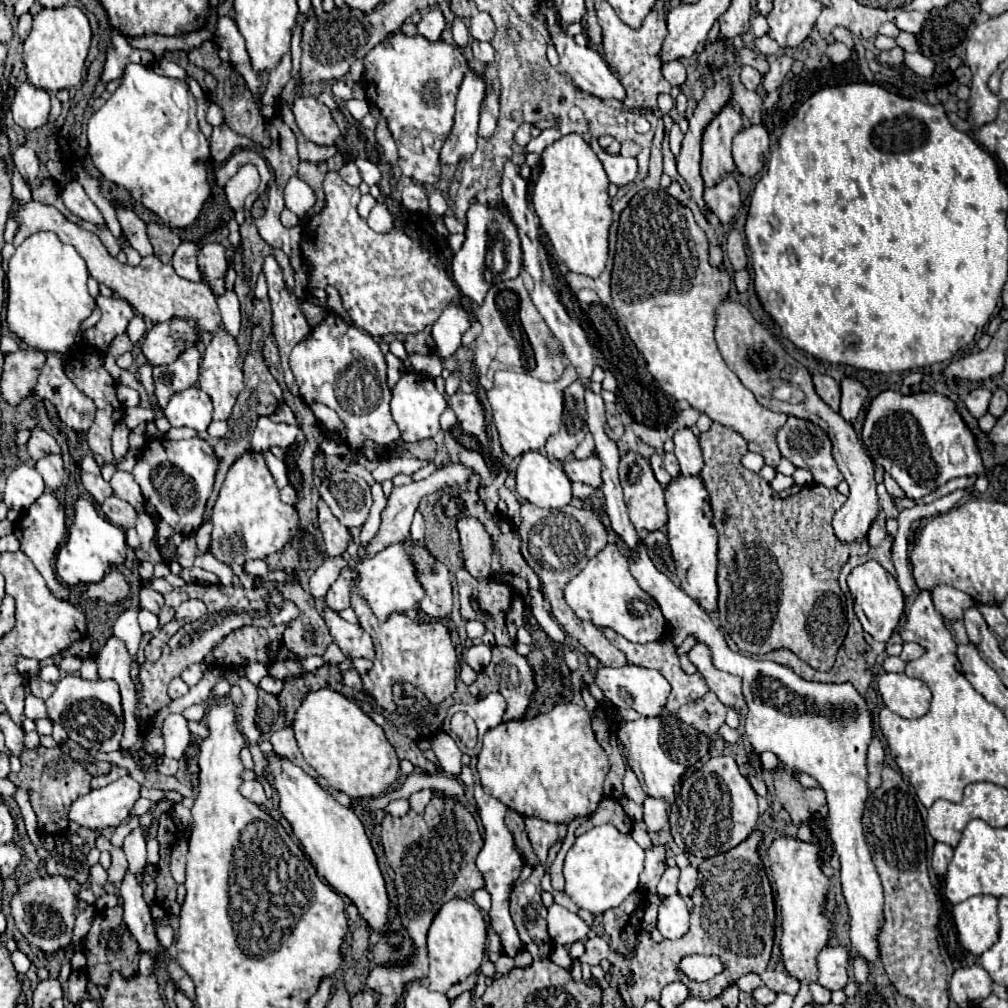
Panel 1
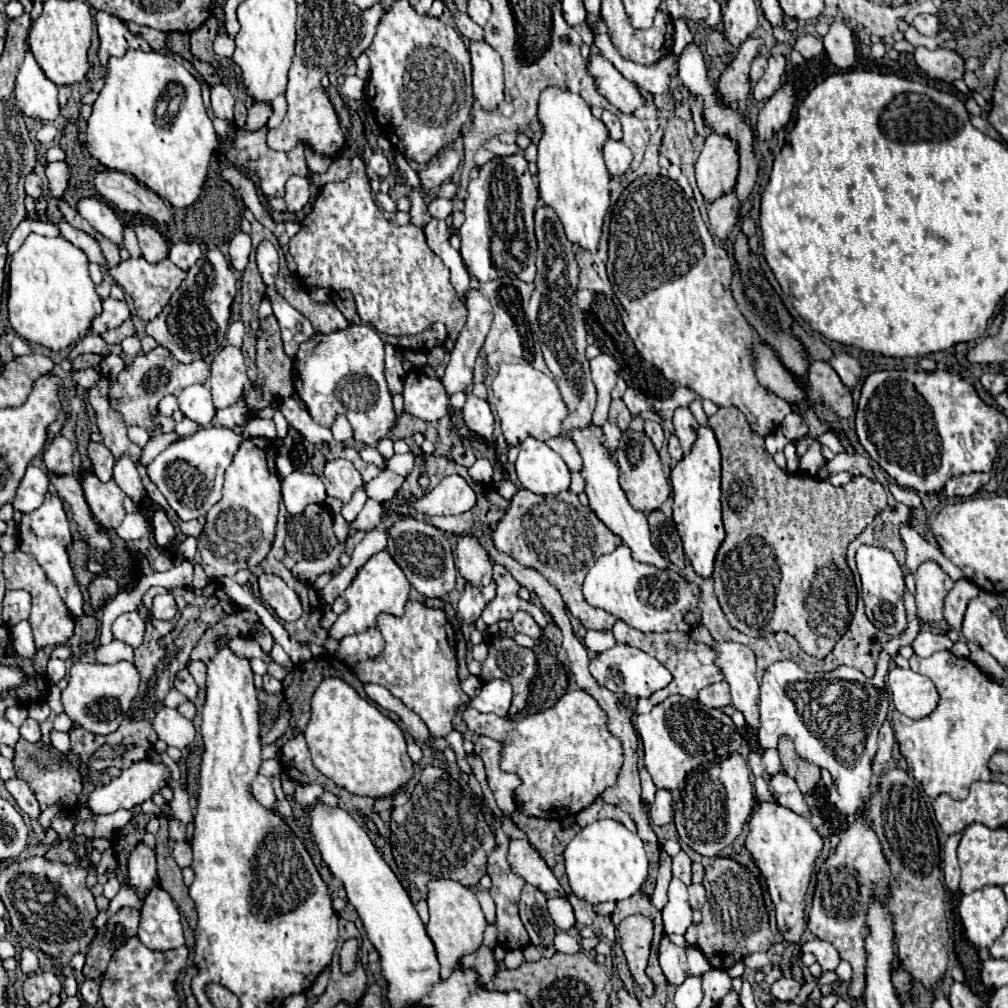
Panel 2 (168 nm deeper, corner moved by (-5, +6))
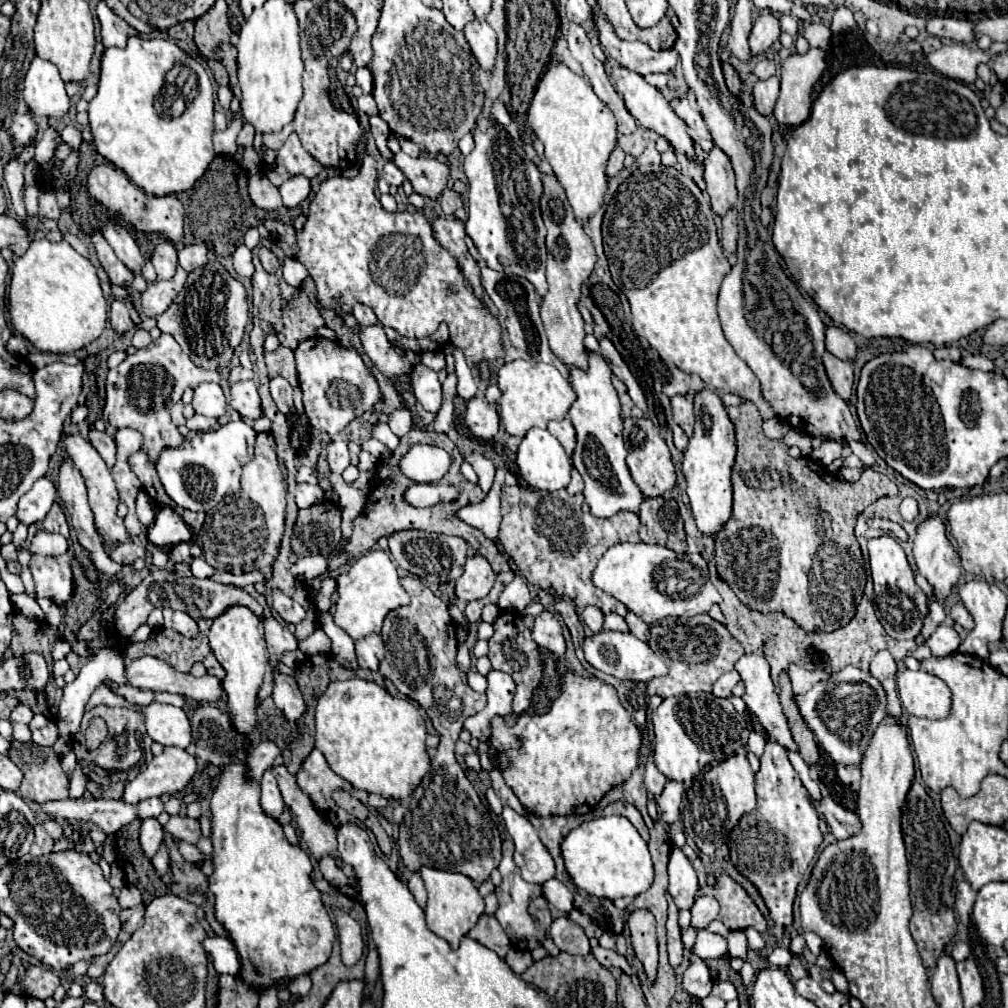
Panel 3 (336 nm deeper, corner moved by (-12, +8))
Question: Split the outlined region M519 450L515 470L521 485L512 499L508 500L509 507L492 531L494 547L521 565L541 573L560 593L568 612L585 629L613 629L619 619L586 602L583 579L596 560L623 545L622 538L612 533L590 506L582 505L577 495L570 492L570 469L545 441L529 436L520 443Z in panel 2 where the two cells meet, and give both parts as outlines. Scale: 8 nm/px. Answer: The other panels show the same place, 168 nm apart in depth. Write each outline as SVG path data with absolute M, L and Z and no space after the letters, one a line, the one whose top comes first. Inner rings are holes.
M529 436L520 443L519 450L515 470L521 488L536 495L557 495L569 490L570 469L545 441Z
M518 487L508 503L509 507L492 531L496 550L541 573L560 593L568 612L576 617L585 629L613 629L619 619L586 602L583 579L596 560L623 545L622 538L612 533L596 517L590 506L582 505L577 495L573 495L570 490L557 495L536 495L528 489Z

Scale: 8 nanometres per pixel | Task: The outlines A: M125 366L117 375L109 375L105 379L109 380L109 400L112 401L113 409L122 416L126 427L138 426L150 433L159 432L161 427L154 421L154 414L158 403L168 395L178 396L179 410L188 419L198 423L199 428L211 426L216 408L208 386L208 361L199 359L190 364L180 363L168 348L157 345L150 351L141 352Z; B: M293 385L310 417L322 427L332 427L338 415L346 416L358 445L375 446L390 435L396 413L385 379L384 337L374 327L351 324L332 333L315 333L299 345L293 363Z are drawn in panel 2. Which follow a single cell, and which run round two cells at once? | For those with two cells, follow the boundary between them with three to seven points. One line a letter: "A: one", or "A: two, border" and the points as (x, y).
A: two, border (207, 385), (204, 383), (190, 384), (178, 396)
B: one

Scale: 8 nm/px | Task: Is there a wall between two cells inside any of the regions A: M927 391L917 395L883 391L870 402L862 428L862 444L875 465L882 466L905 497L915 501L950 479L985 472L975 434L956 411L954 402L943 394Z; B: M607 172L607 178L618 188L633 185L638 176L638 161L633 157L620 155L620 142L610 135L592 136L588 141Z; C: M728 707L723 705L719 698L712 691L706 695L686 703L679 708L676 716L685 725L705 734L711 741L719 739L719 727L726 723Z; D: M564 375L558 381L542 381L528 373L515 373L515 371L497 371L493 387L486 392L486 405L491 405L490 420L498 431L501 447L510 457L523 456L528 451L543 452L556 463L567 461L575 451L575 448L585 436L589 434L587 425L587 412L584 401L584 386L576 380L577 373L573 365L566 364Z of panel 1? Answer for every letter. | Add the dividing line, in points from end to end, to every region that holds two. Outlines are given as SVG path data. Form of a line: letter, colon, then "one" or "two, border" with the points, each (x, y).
A: one
B: two, border (598, 138), (598, 144), (606, 152), (619, 154)
C: one
D: two, border (575, 380), (563, 391), (564, 402), (560, 428), (546, 440), (543, 445), (543, 451)

